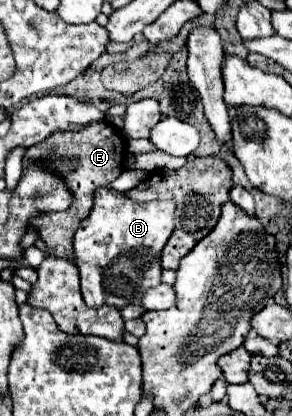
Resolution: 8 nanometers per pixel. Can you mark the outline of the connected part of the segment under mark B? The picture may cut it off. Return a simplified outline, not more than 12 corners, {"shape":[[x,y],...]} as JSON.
{"shape":[[99,188],[75,232],[87,306],[161,282],[171,200]]}

